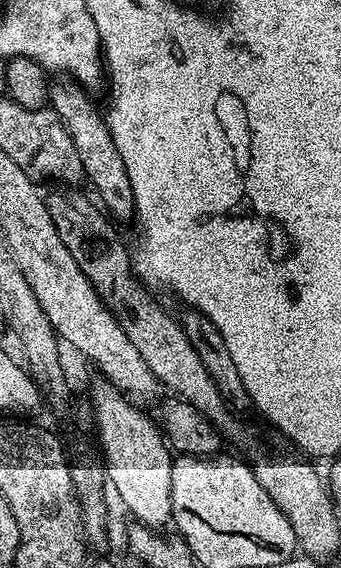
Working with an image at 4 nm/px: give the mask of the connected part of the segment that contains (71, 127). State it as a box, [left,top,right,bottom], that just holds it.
[48,81,136,220]

